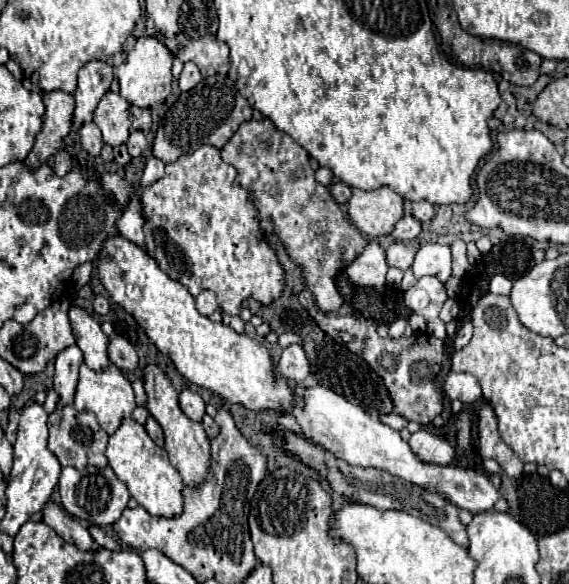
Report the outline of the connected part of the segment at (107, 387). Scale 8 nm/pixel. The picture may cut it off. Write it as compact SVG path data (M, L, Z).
M80 365L80 381L78 381L78 387L76 387L76 399L74 399L74 407L76 411L92 411L100 423L100 427L112 435L122 419L130 417L132 411L136 409L136 401L134 401L134 391L132 391L132 385L130 381L120 373L120 369L116 369L114 365L108 367L106 371L102 373L96 373L92 371L88 365Z

